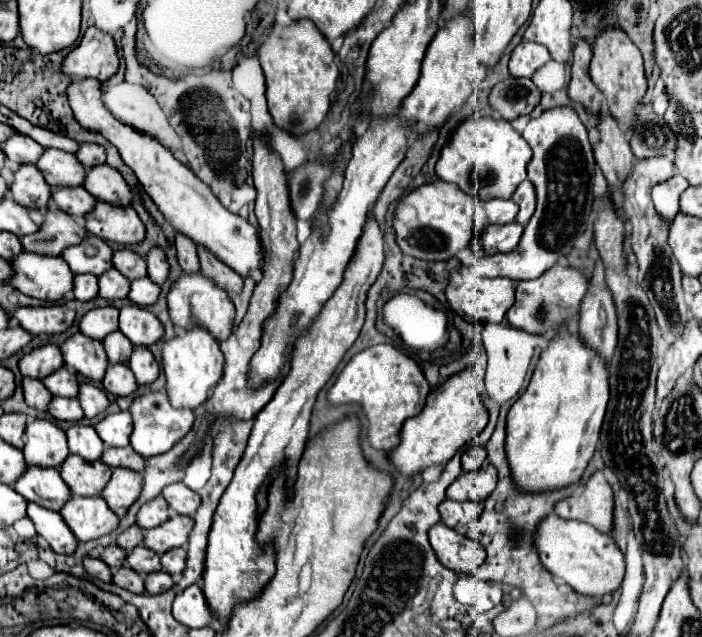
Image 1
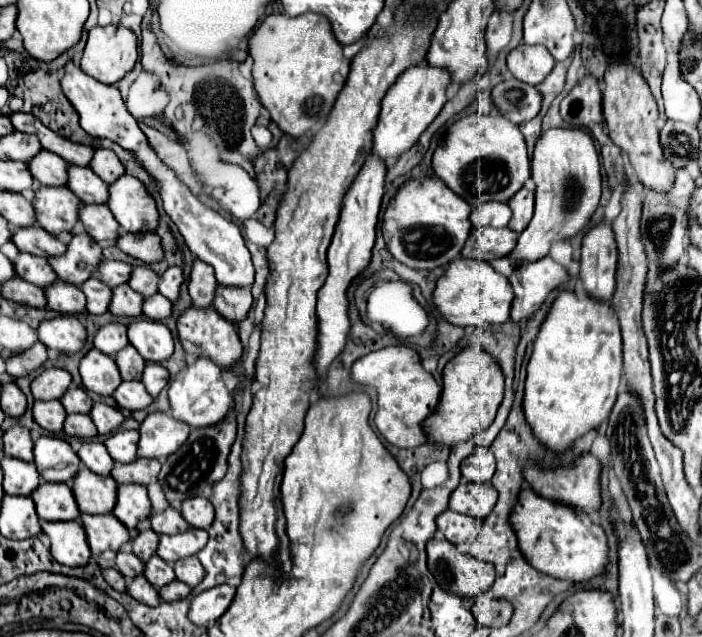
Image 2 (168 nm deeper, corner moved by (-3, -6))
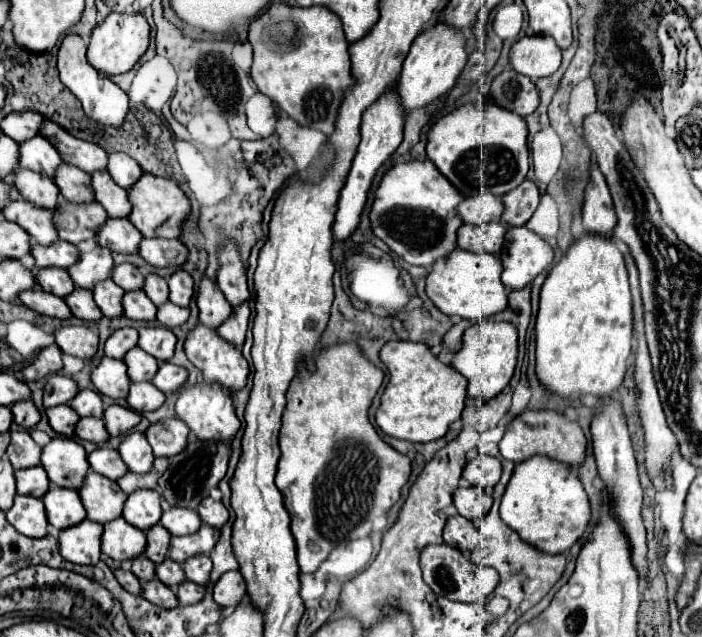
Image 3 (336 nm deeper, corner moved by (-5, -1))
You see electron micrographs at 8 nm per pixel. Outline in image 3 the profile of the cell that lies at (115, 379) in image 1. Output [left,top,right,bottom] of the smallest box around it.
[127,383,165,413]

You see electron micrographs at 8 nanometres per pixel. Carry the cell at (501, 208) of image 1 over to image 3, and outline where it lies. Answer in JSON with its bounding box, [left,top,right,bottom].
[457,193,503,225]

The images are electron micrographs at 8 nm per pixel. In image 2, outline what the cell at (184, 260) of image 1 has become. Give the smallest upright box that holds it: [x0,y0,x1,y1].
[189,258,217,308]

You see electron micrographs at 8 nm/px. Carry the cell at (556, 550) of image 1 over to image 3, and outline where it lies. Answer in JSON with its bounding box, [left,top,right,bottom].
[501,457,591,555]

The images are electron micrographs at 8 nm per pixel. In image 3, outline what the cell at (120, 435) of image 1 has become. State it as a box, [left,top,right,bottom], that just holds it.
[117,431,153,473]

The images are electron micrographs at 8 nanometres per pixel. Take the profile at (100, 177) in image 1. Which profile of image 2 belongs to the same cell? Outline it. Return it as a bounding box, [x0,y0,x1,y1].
[109,176,159,234]

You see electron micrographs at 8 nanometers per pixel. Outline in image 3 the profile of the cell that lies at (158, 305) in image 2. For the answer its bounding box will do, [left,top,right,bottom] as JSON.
[157,301,189,327]

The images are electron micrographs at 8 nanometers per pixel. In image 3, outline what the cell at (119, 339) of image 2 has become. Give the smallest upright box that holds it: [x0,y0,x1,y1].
[105,327,137,359]

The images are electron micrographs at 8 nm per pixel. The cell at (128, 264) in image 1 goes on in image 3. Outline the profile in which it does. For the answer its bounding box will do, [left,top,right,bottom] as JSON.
[143,273,169,305]

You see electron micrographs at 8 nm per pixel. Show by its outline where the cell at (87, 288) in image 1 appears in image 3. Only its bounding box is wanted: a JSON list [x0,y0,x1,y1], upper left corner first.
[93,279,125,317]

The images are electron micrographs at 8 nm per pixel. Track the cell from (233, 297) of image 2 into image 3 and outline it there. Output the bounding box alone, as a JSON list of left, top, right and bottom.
[217,301,249,349]

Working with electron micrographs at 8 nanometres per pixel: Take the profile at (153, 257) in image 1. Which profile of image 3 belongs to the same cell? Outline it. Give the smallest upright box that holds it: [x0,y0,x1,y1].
[169,269,193,307]

